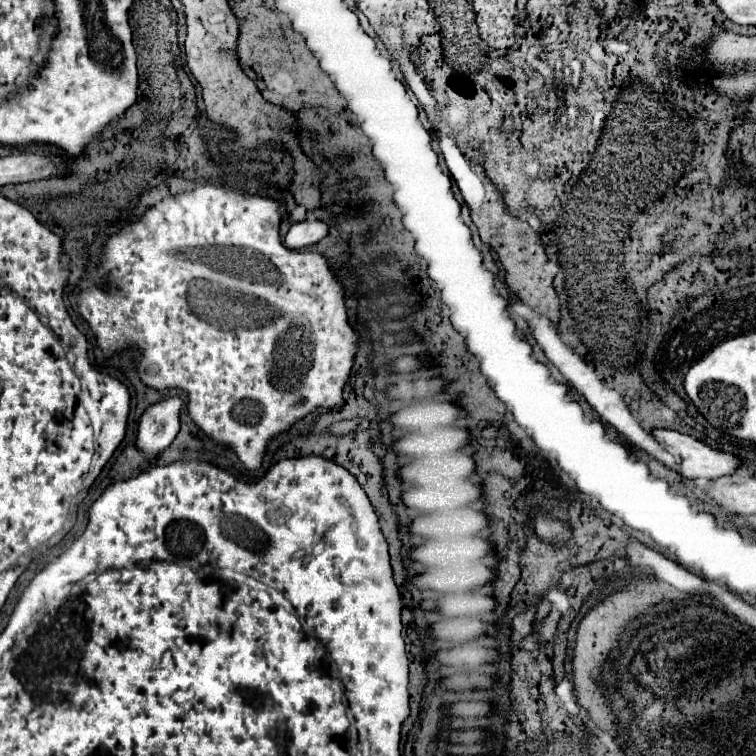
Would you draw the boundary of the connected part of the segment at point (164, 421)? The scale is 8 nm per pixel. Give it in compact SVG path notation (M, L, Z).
M180 395L152 403L140 417L136 445L148 455L156 455L158 451L166 449L180 429L182 407L184 399Z

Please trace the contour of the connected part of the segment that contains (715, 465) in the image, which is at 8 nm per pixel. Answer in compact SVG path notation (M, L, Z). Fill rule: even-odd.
M652 429L652 437L658 441L658 445L668 451L676 465L680 467L680 475L686 479L706 477L716 479L728 473L734 473L734 469L740 465L738 457L730 453L716 451L702 441L682 435L678 431L668 429Z

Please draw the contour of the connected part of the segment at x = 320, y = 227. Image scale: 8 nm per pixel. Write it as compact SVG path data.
M300 221L294 223L286 233L286 247L288 249L306 249L326 237L328 227L322 221Z

